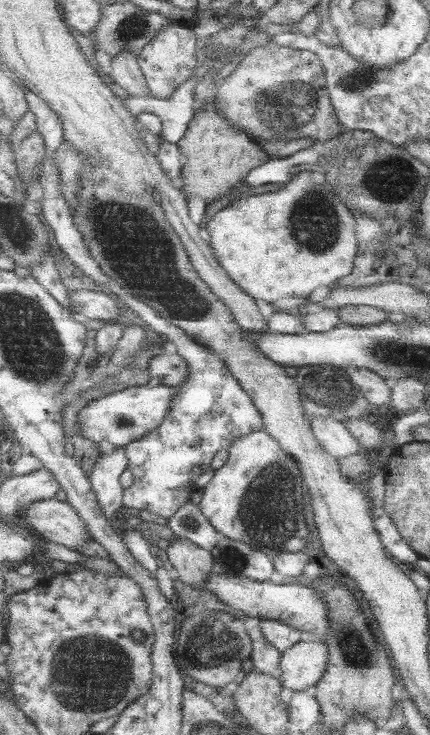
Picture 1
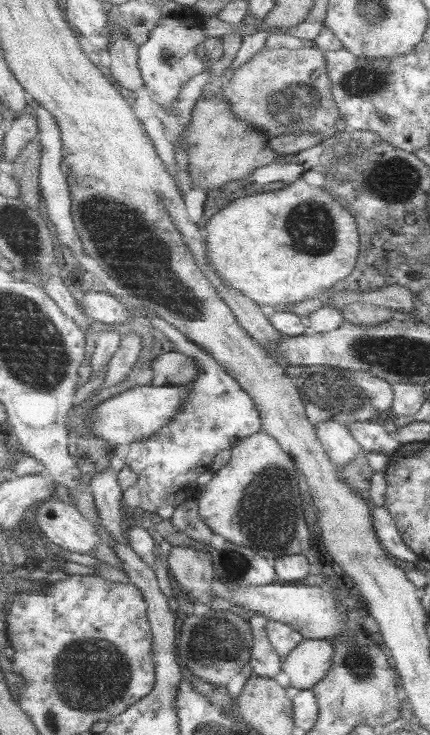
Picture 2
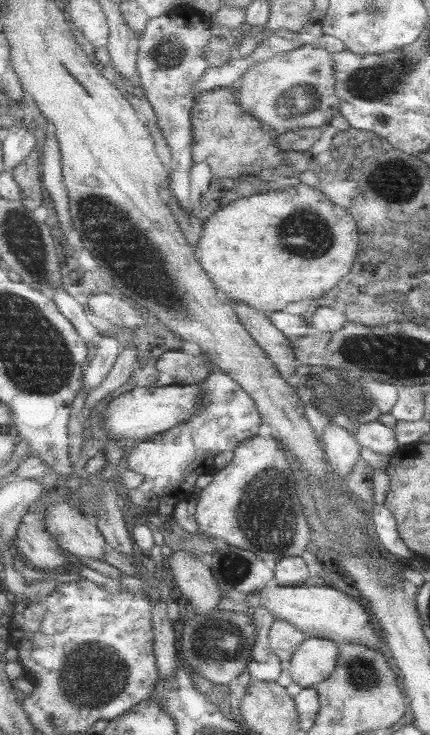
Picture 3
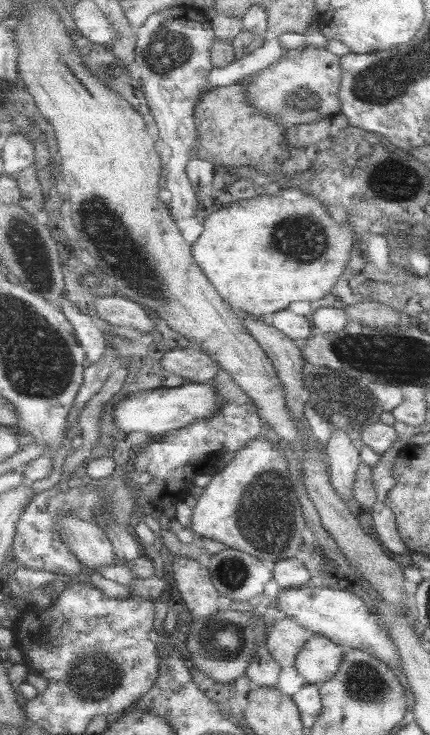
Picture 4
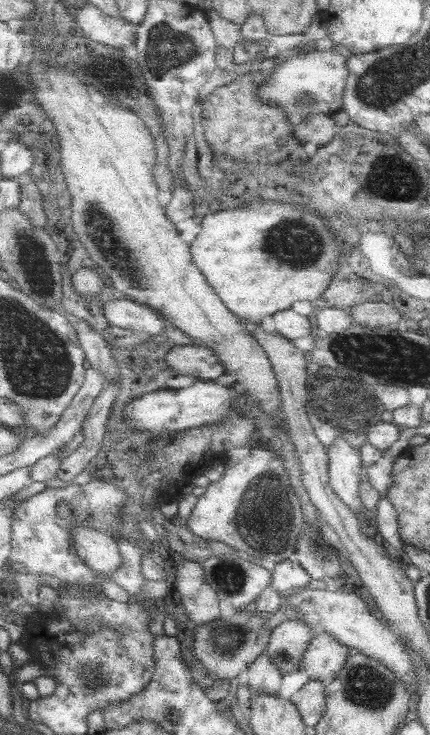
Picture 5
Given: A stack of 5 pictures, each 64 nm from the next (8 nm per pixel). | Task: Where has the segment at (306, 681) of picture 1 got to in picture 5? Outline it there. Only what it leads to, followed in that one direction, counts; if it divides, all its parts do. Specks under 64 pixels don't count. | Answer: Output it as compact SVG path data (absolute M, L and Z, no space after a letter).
M317 632L309 650L303 654L303 670L307 670L311 680L319 680L329 686L339 678L351 654L351 648L343 646L329 632Z

